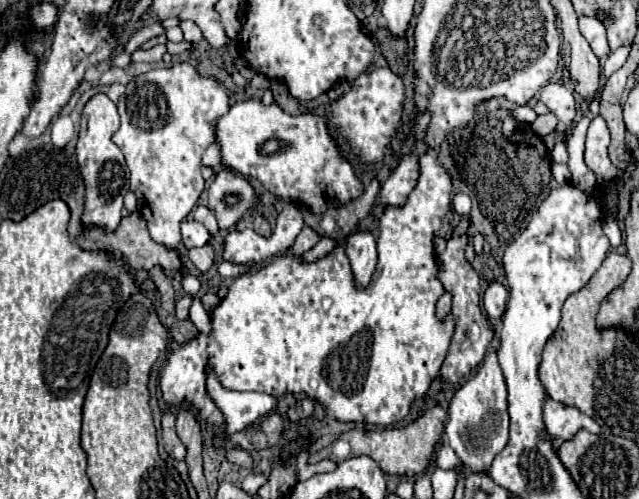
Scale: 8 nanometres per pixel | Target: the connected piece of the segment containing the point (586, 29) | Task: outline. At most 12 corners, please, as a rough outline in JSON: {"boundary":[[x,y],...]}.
{"boundary":[[579,17],[581,35],[597,57],[611,53],[605,27],[595,17]]}

